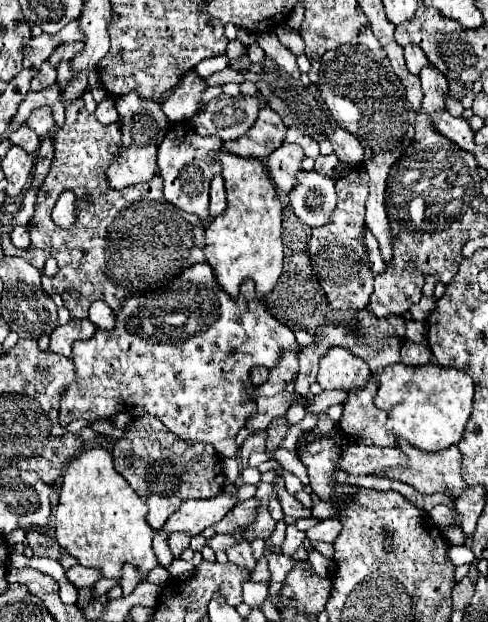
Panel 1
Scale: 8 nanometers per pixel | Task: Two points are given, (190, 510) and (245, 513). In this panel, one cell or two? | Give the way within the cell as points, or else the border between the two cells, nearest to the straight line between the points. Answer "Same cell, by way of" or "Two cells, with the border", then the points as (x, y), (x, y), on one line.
Two cells, with the border (212, 526), (223, 519), (239, 503), (255, 498)

